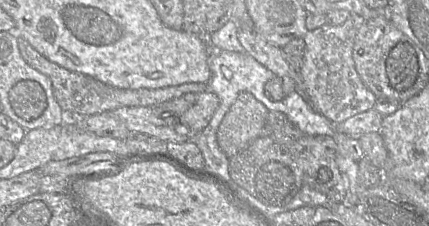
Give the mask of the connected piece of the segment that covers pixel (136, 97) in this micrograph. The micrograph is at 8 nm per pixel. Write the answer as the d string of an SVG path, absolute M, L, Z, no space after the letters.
M17 35L18 46L23 59L34 69L48 76L52 82L54 96L71 118L82 118L92 114L112 111L120 107L155 106L188 93L204 92L208 83L188 82L175 86L148 89L120 89L107 85L100 80L76 71L68 70L39 53L25 38Z

